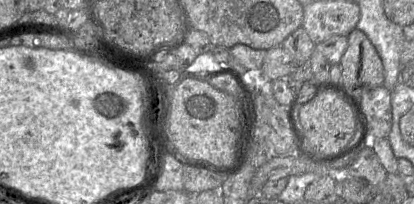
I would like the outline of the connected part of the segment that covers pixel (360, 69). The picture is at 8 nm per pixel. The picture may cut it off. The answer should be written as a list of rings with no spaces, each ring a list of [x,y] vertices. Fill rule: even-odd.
[[[355,28],[347,39],[347,48],[339,63],[341,82],[349,93],[361,99],[369,90],[383,85],[384,68],[377,50],[365,33]]]

